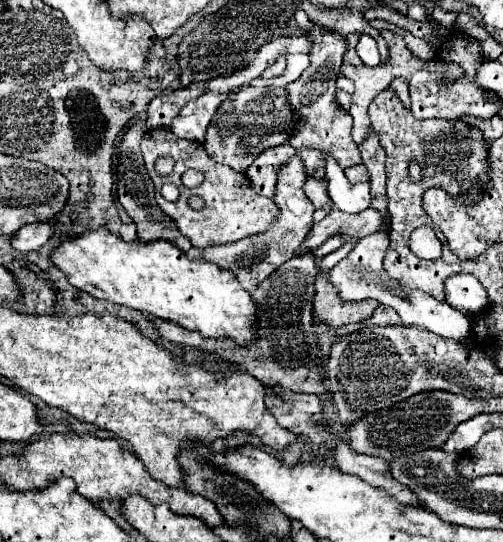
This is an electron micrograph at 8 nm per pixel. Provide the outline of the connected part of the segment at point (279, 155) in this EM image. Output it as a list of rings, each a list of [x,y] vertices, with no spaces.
[[[288,143],[268,148],[264,154],[260,154],[246,172],[252,188],[262,196],[272,198],[276,192],[276,176],[280,168],[295,155],[296,150]]]

